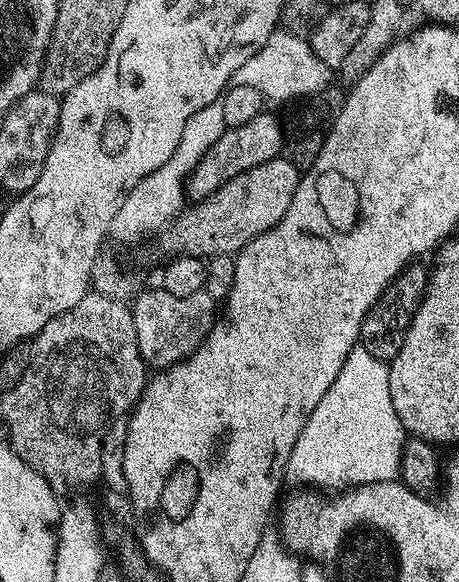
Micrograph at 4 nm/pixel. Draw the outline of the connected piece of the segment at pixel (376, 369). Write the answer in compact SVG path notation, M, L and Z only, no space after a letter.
M357 343L350 351L350 355L346 357L346 363L342 365L342 371L338 373L338 379L334 379L334 383L330 383L330 391L326 391L326 395L322 395L322 403L318 403L318 407L314 407L314 411L306 419L306 423L302 427L302 435L298 435L298 443L294 443L294 451L290 455L290 463L288 464L288 473L291 476L296 476L304 484L301 486L314 487L310 485L317 485L320 489L336 489L332 491L343 491L349 487L369 485L370 483L378 483L379 481L395 481L401 476L405 440L406 430L400 424L398 415L394 411L394 399L390 399L388 365L372 355L363 343Z

